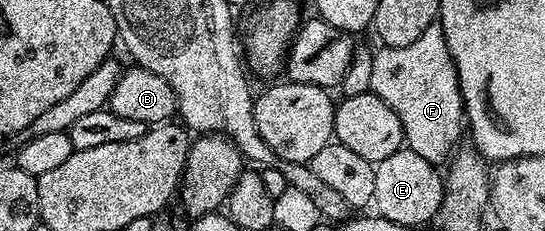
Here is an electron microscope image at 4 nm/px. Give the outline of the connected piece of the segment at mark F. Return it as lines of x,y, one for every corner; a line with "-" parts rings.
441,23
428,26
428,30
409,46
379,49
374,52
370,91
388,102
400,118
404,144
409,151
436,166
445,165
459,147
462,132
464,136
464,109
458,71

